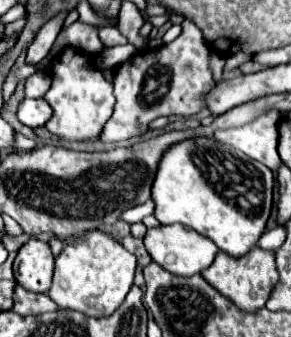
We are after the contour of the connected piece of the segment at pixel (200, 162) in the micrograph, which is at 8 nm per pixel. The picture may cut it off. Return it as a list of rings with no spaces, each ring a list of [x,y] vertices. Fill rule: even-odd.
[[[190,138],[188,142],[172,146],[172,150],[164,154],[158,166],[158,174],[152,186],[152,200],[156,204],[154,216],[160,224],[184,224],[194,228],[208,236],[222,252],[230,254],[232,258],[242,258],[256,246],[258,238],[266,230],[272,208],[272,188],[274,176],[262,162],[256,162],[246,154],[240,154],[240,150],[224,146],[214,138]]]

